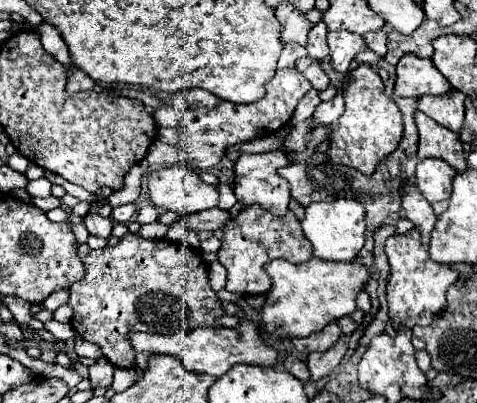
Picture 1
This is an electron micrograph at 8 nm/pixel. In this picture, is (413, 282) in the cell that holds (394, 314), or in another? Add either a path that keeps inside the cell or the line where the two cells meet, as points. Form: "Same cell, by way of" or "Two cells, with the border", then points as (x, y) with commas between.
Same cell, by way of (395, 296)

